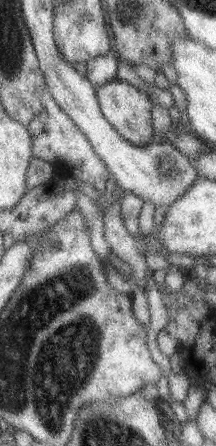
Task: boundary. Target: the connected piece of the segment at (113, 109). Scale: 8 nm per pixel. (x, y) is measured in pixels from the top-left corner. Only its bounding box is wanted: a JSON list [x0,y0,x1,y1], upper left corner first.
[95,81,152,146]

